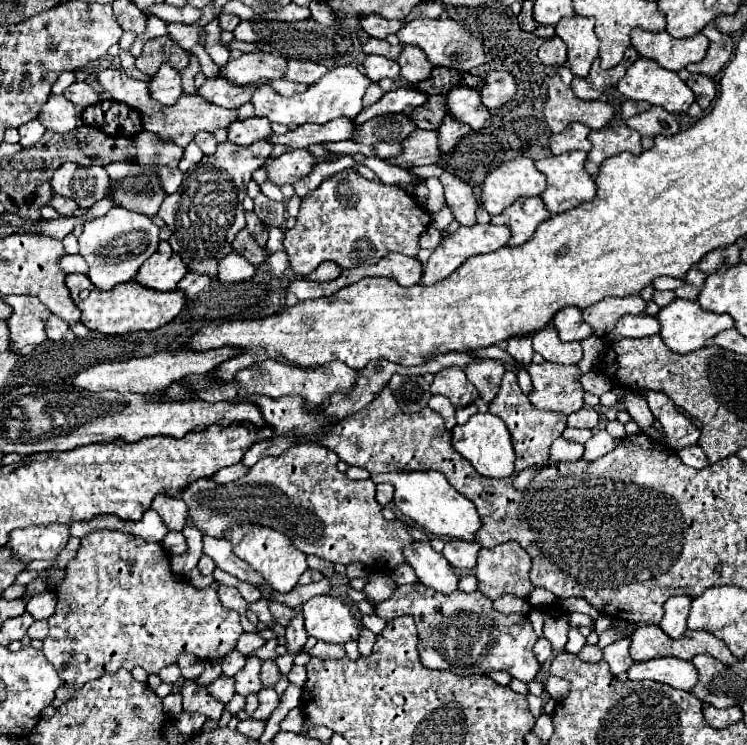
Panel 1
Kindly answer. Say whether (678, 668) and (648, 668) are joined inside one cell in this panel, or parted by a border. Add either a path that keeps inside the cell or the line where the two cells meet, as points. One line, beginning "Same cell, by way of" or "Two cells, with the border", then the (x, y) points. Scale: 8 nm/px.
Same cell, by way of (663, 668)

